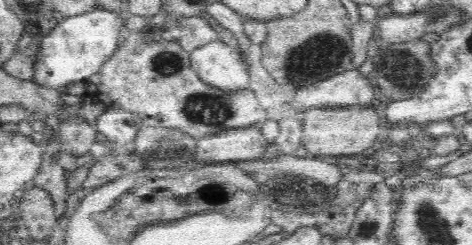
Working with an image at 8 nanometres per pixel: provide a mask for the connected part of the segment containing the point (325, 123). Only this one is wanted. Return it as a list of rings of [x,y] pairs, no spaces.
[[[377,104],[360,107],[321,109],[310,108],[302,114],[303,138],[301,145],[308,149],[311,156],[320,158],[352,156],[370,148],[380,135],[380,120],[376,113]]]

